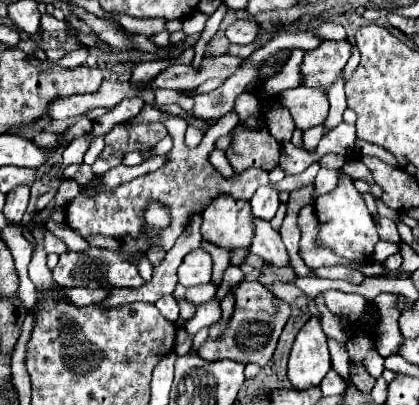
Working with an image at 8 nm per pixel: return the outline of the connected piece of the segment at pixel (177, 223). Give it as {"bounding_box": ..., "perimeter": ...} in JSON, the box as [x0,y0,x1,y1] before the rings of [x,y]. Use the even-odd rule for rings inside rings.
{"bounding_box":[66,114,270,250],"perimeter":[[[226,114],[222,118],[216,120],[214,126],[210,126],[210,130],[206,132],[204,140],[198,144],[198,148],[188,148],[184,144],[184,132],[186,132],[186,120],[178,118],[178,116],[166,116],[164,126],[168,128],[168,134],[174,140],[172,150],[168,152],[168,162],[158,168],[156,172],[144,174],[140,178],[134,178],[130,182],[122,182],[120,186],[112,188],[112,190],[96,190],[92,196],[88,194],[88,190],[82,190],[76,200],[72,200],[72,204],[68,204],[66,208],[66,216],[68,216],[68,226],[70,222],[82,222],[80,226],[72,224],[72,228],[76,232],[80,232],[80,236],[88,236],[88,234],[102,234],[102,236],[114,236],[114,238],[134,238],[134,240],[148,240],[154,246],[162,246],[164,250],[172,248],[172,244],[176,242],[176,238],[180,236],[180,232],[184,232],[188,220],[192,216],[196,216],[196,212],[202,212],[212,198],[220,196],[220,194],[230,194],[236,196],[240,200],[250,200],[256,192],[258,186],[270,184],[268,180],[268,172],[260,170],[260,168],[248,168],[242,174],[232,174],[230,178],[224,178],[216,168],[212,168],[212,164],[208,162],[208,154],[214,150],[214,142],[218,136],[226,136],[230,134],[230,130],[238,124],[238,116]],[[150,202],[158,202],[164,208],[168,208],[170,212],[170,224],[166,228],[158,228],[158,230],[148,230],[146,228],[146,220],[144,214],[148,210]]]}

